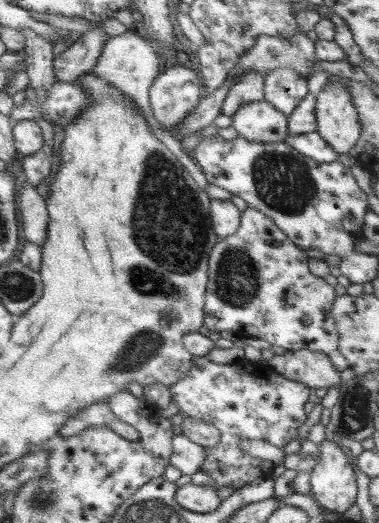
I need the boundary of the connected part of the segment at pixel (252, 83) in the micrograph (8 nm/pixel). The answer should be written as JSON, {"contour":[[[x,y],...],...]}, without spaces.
{"contour":[[[259,74],[238,75],[222,102],[220,113],[232,117],[241,105],[263,100],[264,84]]]}

